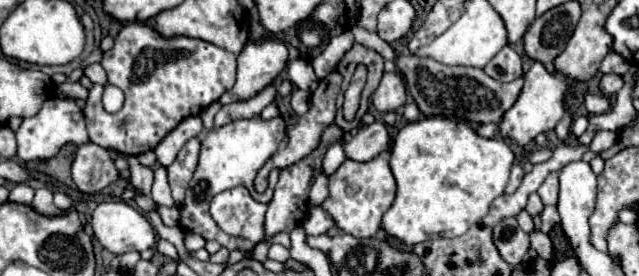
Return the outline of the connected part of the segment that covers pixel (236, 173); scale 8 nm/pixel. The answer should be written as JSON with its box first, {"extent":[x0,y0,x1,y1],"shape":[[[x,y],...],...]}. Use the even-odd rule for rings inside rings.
{"extent":[179,116,285,250],"shape":[[[277,116],[273,120],[261,120],[261,118],[235,120],[221,128],[213,128],[213,130],[205,132],[205,136],[201,136],[199,164],[189,182],[185,202],[179,210],[181,212],[179,226],[185,228],[187,232],[201,234],[205,240],[217,240],[221,246],[225,246],[229,250],[251,250],[255,244],[251,244],[245,238],[233,238],[215,224],[215,220],[209,216],[209,202],[215,194],[219,194],[227,188],[233,188],[233,186],[245,186],[247,190],[251,190],[253,198],[271,200],[279,172],[273,172],[273,176],[269,176],[269,188],[261,194],[255,190],[253,180],[255,180],[259,168],[267,162],[267,158],[271,158],[273,152],[279,148],[279,142],[283,140],[283,136],[285,136],[285,122],[281,116]]]}

